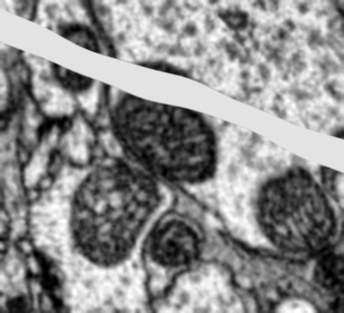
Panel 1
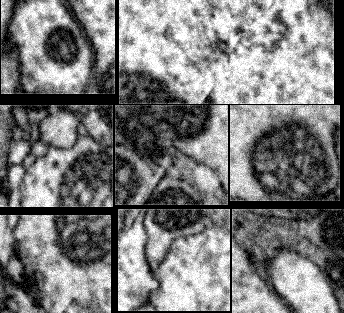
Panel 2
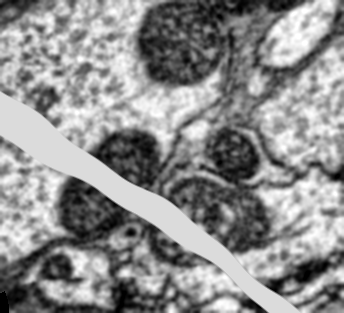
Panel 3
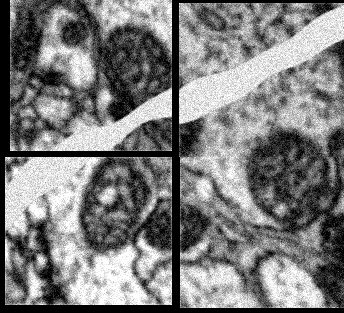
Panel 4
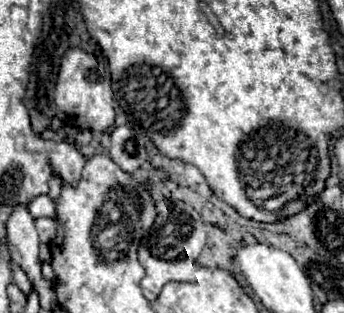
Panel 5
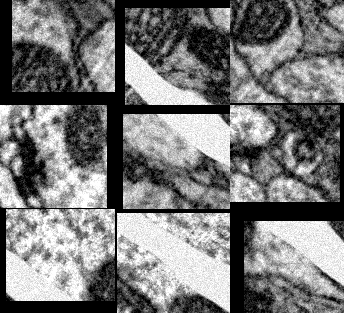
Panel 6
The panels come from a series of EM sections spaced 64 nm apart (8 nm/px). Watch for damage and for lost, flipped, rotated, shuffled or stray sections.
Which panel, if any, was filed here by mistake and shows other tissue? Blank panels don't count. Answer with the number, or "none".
none

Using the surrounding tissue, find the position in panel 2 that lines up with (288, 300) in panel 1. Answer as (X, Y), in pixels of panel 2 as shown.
(294, 265)

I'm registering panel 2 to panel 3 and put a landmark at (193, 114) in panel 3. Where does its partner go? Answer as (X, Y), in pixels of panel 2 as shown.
(215, 171)

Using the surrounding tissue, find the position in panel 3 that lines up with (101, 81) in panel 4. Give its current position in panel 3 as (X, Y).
(102, 244)

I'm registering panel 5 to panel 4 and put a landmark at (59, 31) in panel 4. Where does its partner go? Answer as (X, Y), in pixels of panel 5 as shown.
(77, 68)

